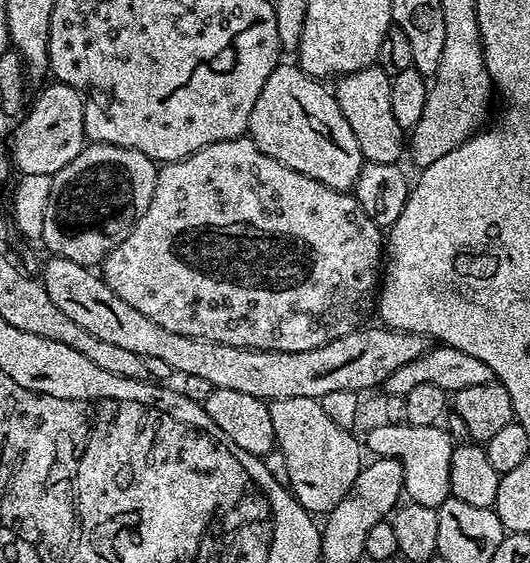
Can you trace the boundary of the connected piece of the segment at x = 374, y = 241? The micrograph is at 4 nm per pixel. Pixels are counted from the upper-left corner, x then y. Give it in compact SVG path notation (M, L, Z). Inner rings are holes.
M242 135L219 143L211 143L178 161L164 162L158 168L155 195L147 211L133 224L133 230L110 251L103 262L105 281L119 295L119 299L131 303L135 311L147 315L147 319L175 331L175 335L191 335L199 339L211 339L231 347L266 349L267 351L315 351L351 331L366 324L365 316L375 309L379 282L383 276L383 229L363 211L352 192L332 189L299 171L291 171L283 163L263 155L253 138Z

